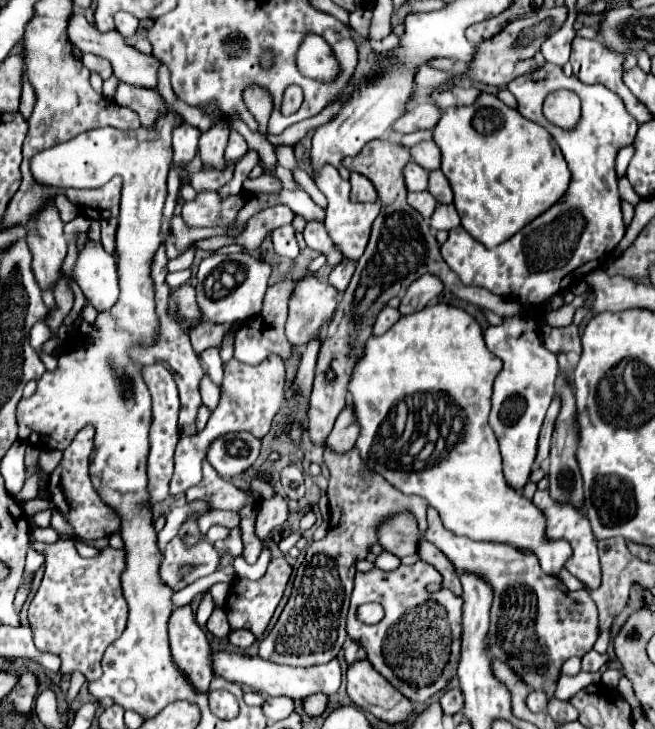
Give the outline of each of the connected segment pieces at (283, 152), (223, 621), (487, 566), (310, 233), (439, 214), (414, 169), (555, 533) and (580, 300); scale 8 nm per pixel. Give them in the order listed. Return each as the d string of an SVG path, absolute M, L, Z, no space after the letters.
M278 145L276 147L276 155L278 155L278 163L290 171L296 171L298 169L298 159L296 155L292 153L292 149L288 145Z
M214 609L212 617L208 619L208 631L214 635L214 637L220 637L220 639L226 639L226 635L230 635L230 625L228 625L228 619L226 619L226 613L222 609Z
M428 507L428 529L424 535L426 541L434 543L458 571L474 571L490 581L494 589L492 603L492 621L490 621L490 655L494 659L506 661L532 689L544 689L548 695L554 693L560 667L570 657L584 657L598 639L598 611L588 591L568 591L558 577L546 575L540 569L540 563L534 555L524 553L512 545L490 543L490 541L472 541L468 537L458 537L452 531L446 531L438 519L438 511Z
M318 219L306 221L306 227L304 227L302 235L304 235L304 240L308 247L328 257L328 265L334 267L334 265L338 265L342 261L342 253L334 248L334 244L326 229L324 229L324 221L318 221Z
M438 205L434 215L432 215L432 221L430 221L430 227L440 231L450 231L454 227L460 225L460 217L458 217L458 211L454 205Z
M408 163L404 169L404 179L408 191L426 191L426 175L428 171L424 167L418 167L418 163Z
M536 491L534 499L532 499L546 515L548 525L546 525L546 535L550 539L566 539L572 545L572 557L570 561L566 561L566 569L578 577L588 589L596 589L600 585L600 565L598 565L598 551L596 551L596 537L592 535L590 523L586 519L586 515L582 511L578 511L576 507L570 507L570 503L554 503L554 499L550 499L550 491Z
M576 297L572 303L568 303L568 305L556 309L556 311L550 311L548 317L546 317L546 323L552 325L552 327L564 327L564 325L570 325L576 307L584 305L584 299L586 299L586 297Z

